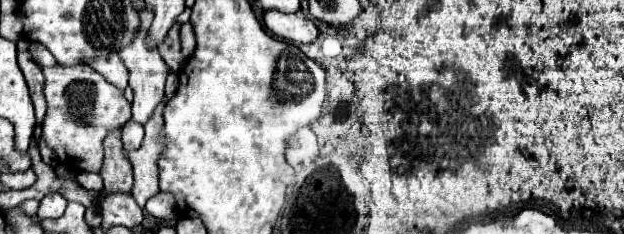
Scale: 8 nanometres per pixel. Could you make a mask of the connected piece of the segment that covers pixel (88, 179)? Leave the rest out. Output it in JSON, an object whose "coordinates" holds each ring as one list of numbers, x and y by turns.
{"coordinates":[[79,172,79,174,77,174,77,182,79,182,85,190,95,190,95,192,101,192,101,190,103,190,101,176,99,176,99,174,93,174,93,172]]}

